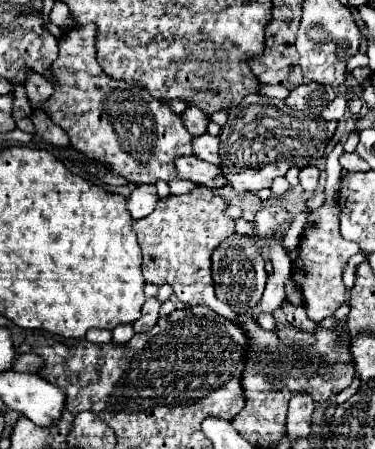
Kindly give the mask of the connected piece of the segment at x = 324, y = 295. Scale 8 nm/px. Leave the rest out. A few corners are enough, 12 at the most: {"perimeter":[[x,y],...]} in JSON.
{"perimeter":[[339,143],[325,203],[313,209],[291,275],[315,323],[347,301],[341,275],[359,251],[339,233]]}

